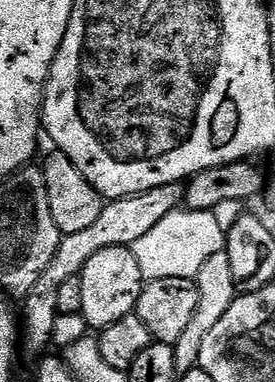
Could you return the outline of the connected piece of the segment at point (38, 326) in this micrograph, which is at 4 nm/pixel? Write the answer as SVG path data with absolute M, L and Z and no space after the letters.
M184 182L165 183L165 187L153 187L153 191L141 191L132 197L122 197L116 201L107 201L103 206L100 217L88 229L76 231L74 235L63 237L57 247L57 255L41 271L37 283L29 287L27 296L22 298L23 313L21 309L21 345L31 353L43 355L48 352L51 340L55 337L55 324L61 320L57 307L57 295L61 292L61 283L73 279L83 272L85 263L93 259L97 251L105 247L133 247L137 239L149 235L165 215L175 212L185 201Z

